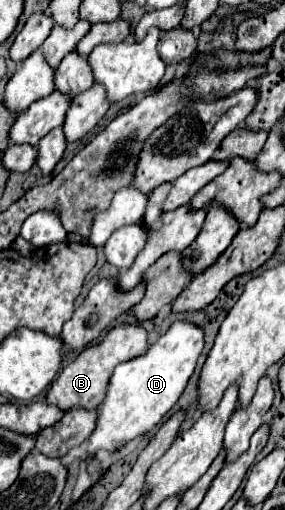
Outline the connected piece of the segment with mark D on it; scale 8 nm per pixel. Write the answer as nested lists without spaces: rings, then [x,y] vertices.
[[[180,319],[174,321],[170,329],[154,345],[148,347],[144,355],[118,365],[108,385],[106,399],[98,407],[98,423],[94,433],[90,435],[90,455],[94,455],[98,449],[120,449],[134,437],[152,431],[180,399],[190,375],[194,373],[202,349],[202,327],[188,319]]]

